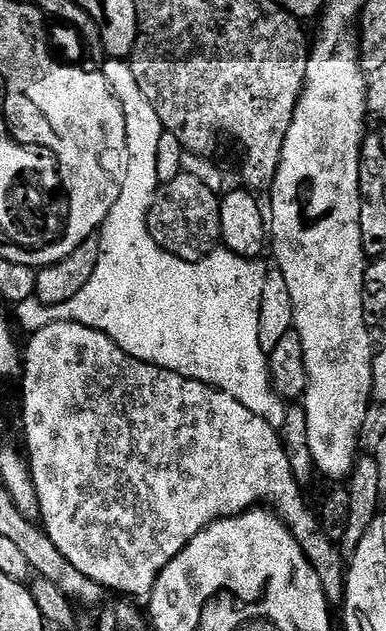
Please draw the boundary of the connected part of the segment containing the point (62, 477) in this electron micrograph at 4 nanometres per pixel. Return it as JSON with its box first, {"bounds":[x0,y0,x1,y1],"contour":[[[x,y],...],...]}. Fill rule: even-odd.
{"bounds":[21,322,347,603],"contour":[[[54,322],[49,324],[49,328],[41,328],[41,332],[30,335],[26,341],[27,348],[25,344],[21,354],[23,434],[27,437],[25,457],[31,468],[33,484],[37,488],[41,525],[46,530],[49,540],[53,540],[53,544],[61,552],[61,556],[65,556],[65,560],[69,560],[69,564],[73,564],[77,572],[89,576],[89,580],[97,580],[97,584],[101,584],[109,592],[115,593],[116,590],[119,593],[116,595],[119,596],[150,595],[159,573],[187,547],[193,536],[197,536],[206,526],[217,520],[244,514],[247,510],[254,510],[262,504],[279,515],[280,520],[287,525],[293,540],[301,544],[301,552],[305,552],[313,572],[317,572],[317,580],[321,580],[321,588],[328,603],[342,603],[343,586],[347,583],[345,555],[336,543],[329,540],[329,536],[323,534],[318,517],[303,503],[303,494],[299,491],[302,490],[301,484],[293,476],[293,468],[289,468],[289,456],[285,456],[280,431],[261,420],[261,416],[249,412],[245,404],[237,404],[237,400],[233,400],[233,396],[229,396],[224,390],[206,386],[204,382],[137,360],[129,356],[129,352],[117,348],[117,344],[108,334],[85,328],[85,324]]]}

